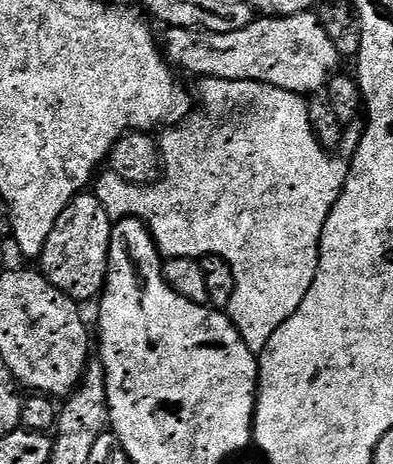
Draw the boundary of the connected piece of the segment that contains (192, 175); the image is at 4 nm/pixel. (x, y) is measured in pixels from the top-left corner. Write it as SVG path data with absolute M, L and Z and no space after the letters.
M235 88L232 94L223 94L220 98L198 99L197 108L178 122L175 126L168 126L158 135L159 155L163 157L163 168L159 181L152 182L149 186L130 187L131 210L130 217L139 218L147 226L147 231L153 236L159 253L164 259L168 258L193 258L201 259L206 254L212 254L218 258L224 258L233 268L233 280L235 291L233 300L229 300L229 308L225 311L232 324L237 328L241 340L249 344L249 348L257 356L269 344L269 339L297 308L301 308L301 300L313 288L313 280L317 276L317 264L319 263L319 245L325 228L325 220L329 220L329 212L333 204L341 196L341 192L347 183L349 162L346 157L334 158L332 151L322 146L319 138L311 131L309 120L308 99L301 94L285 92L284 90L272 90L270 88Z

